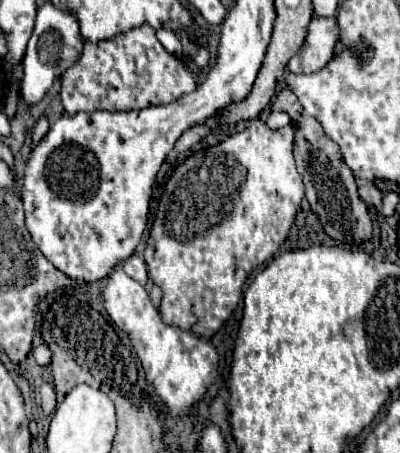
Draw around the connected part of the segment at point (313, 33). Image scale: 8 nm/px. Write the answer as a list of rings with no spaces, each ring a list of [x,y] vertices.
[[[313,16],[303,44],[303,52],[295,54],[287,70],[295,74],[311,74],[325,68],[334,52],[339,39],[339,27],[336,17],[322,18]]]

